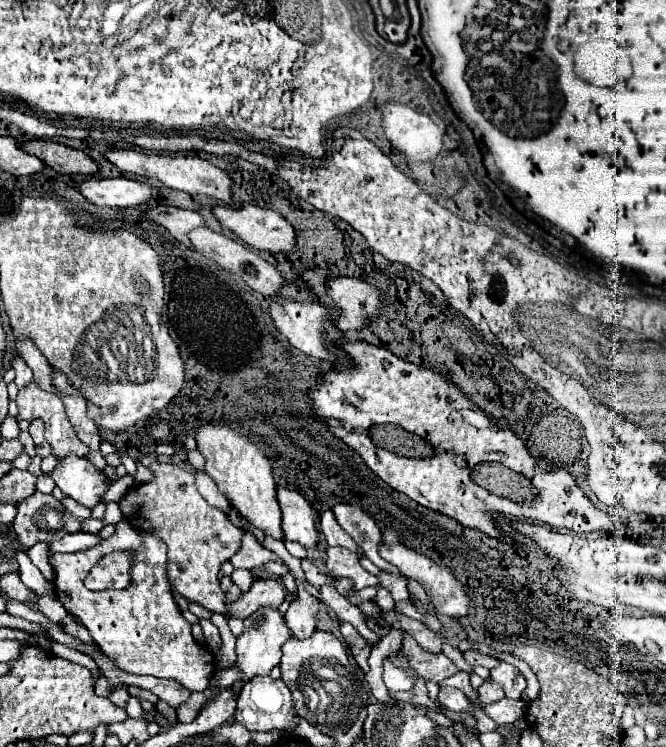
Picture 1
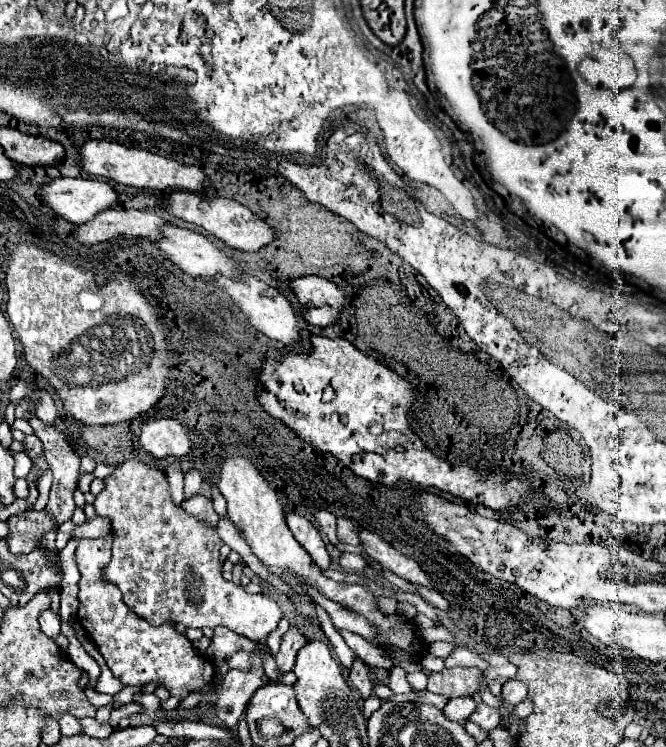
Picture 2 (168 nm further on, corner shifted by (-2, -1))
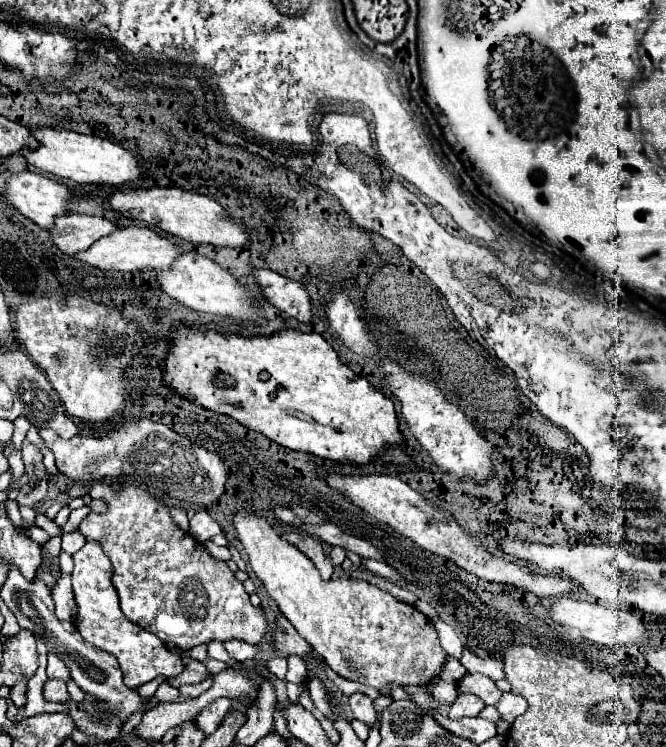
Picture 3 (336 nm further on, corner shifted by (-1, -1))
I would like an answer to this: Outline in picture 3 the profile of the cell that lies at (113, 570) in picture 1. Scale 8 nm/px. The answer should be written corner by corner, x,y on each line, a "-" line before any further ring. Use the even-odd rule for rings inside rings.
95,483
89,491
91,497
107,501
107,513
89,513
79,531
87,541
97,541
103,547
103,553
109,557
113,565
111,583
117,589
121,611
125,617
157,635
165,645
175,647
179,651
189,651
197,645
205,645
209,641
231,641
241,639
247,643
259,643
267,633
267,621
261,607
253,607
249,595
243,589
243,583
235,579
235,573
223,563
209,555
209,551
193,539
189,533
181,531
169,515
169,507
163,505
155,495
139,485
125,483
121,489
119,485
109,483

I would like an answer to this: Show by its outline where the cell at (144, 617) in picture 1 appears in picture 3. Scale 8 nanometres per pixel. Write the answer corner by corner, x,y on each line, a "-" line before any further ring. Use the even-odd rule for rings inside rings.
87,541
73,555
73,561
75,561
75,569
71,573
71,581
73,581
75,601
77,601
77,609
79,609
79,613
75,617
75,627
89,643
93,643
95,647
117,657
119,667
123,671
125,685
129,689
137,689
137,687
149,683
151,679
155,679
157,675
177,677
185,669
181,657
175,651
169,651
169,647
163,645
163,641
159,641
159,637
155,637
153,633
131,623
121,613
119,597
111,583
113,567
111,567
111,561
101,551
101,545
99,543
95,545
95,541

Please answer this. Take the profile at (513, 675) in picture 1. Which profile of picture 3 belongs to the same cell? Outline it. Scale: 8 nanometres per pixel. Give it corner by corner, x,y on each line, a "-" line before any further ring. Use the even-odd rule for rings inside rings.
503,693
501,701
495,705
495,709
499,711
499,715
501,715
503,721
513,723
519,715
525,713
527,701
521,695
515,695
515,693

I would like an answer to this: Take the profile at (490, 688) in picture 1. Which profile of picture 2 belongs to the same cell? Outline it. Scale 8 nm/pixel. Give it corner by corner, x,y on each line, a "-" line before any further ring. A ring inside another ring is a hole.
478,703
476,711
470,715
470,721
474,721
476,725
480,725
482,729
490,731
494,729
496,725
500,725
500,711
486,705
486,703

